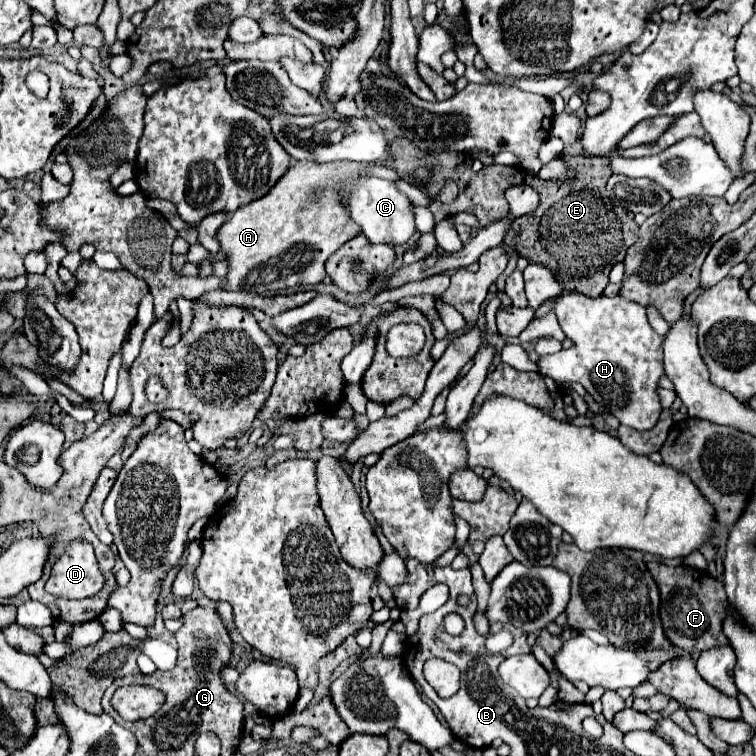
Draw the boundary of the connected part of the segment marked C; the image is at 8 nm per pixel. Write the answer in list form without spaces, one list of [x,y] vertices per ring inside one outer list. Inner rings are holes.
[[[362,178],[358,182],[352,182],[352,186],[348,186],[352,190],[350,196],[350,214],[352,220],[358,222],[362,226],[362,234],[374,242],[374,244],[404,244],[408,242],[414,234],[416,234],[416,222],[414,222],[414,212],[412,212],[412,202],[408,196],[404,196],[394,182],[382,180],[382,178]]]

